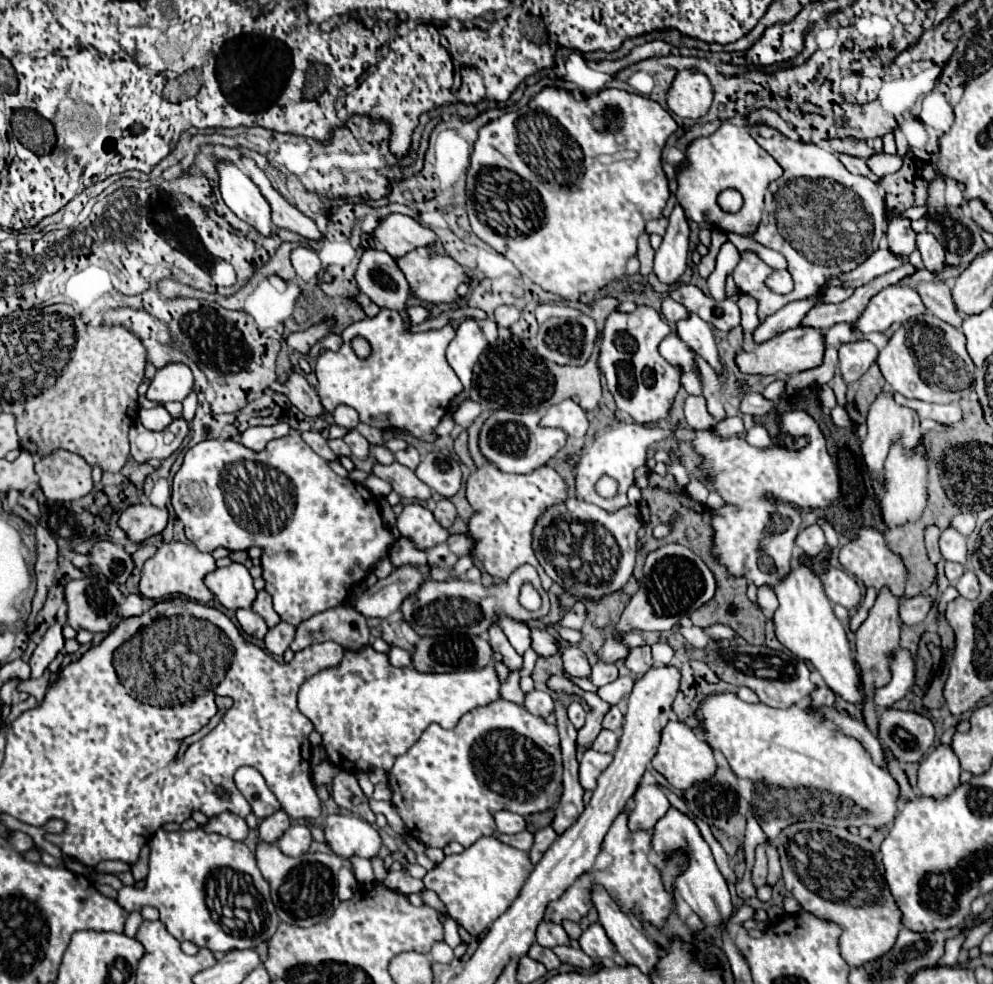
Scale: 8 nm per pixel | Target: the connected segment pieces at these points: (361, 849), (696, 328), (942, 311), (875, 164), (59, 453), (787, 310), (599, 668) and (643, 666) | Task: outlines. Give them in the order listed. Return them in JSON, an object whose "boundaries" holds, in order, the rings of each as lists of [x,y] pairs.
{"boundaries":[[[[332,814],[324,824],[324,840],[336,856],[372,858],[380,846],[380,834],[358,816]]],[[[690,312],[688,318],[684,318],[676,324],[676,330],[716,370],[718,378],[722,378],[722,364],[718,358],[718,350],[716,350],[716,342],[714,342],[710,324],[704,322],[696,312]]],[[[920,282],[918,286],[914,286],[914,290],[920,294],[924,306],[938,316],[940,320],[960,326],[962,318],[956,312],[956,306],[952,302],[952,294],[950,294],[950,284],[946,282],[938,282],[938,284],[928,284],[928,282]]],[[[880,152],[880,154],[874,154],[866,160],[868,168],[872,170],[872,174],[876,174],[878,178],[886,176],[886,174],[892,174],[892,172],[898,172],[900,166],[902,166],[902,158],[898,154],[886,154],[886,152]]],[[[58,449],[38,459],[35,471],[40,478],[40,488],[50,500],[76,500],[90,493],[94,486],[92,467],[83,458],[67,450]]],[[[808,298],[808,300],[802,300],[802,302],[790,302],[790,304],[786,304],[782,310],[778,310],[776,314],[768,316],[766,320],[762,320],[758,324],[758,328],[752,334],[754,344],[766,342],[766,340],[770,340],[770,338],[774,338],[774,336],[790,330],[790,328],[796,328],[798,322],[804,318],[806,310],[810,310],[810,306],[814,306],[818,302],[820,302],[820,298]]],[[[600,662],[600,664],[594,664],[592,666],[590,680],[592,680],[594,686],[604,686],[604,684],[616,680],[616,678],[618,678],[618,670],[616,670],[614,664],[602,664]]],[[[640,646],[640,648],[630,648],[628,656],[624,658],[626,668],[630,668],[636,674],[644,674],[654,662],[650,656],[650,646]]]]}

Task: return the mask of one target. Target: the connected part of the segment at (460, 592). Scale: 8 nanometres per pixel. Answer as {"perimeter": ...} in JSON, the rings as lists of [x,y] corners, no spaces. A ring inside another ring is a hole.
{"perimeter":[[[520,566],[506,582],[502,582],[498,586],[488,586],[488,588],[474,584],[470,580],[460,580],[460,578],[448,578],[444,582],[426,580],[426,582],[422,582],[420,590],[414,596],[410,596],[402,602],[400,612],[402,612],[404,622],[410,624],[418,632],[418,636],[440,636],[446,632],[484,634],[488,630],[488,626],[492,622],[496,622],[496,618],[502,612],[506,612],[508,616],[512,616],[514,620],[520,620],[520,622],[530,622],[530,620],[538,620],[538,618],[546,616],[548,614],[548,594],[542,590],[536,570],[532,566]],[[526,582],[532,584],[542,596],[542,606],[538,612],[530,612],[524,606],[520,606],[520,602],[518,602],[518,590]]]}

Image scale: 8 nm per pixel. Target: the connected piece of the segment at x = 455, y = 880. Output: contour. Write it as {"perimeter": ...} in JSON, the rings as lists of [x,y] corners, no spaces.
{"perimeter":[[[482,836],[472,846],[468,846],[462,854],[446,856],[440,864],[436,864],[436,868],[426,872],[426,876],[422,880],[424,880],[426,888],[430,888],[438,894],[438,898],[446,906],[446,914],[456,924],[460,924],[472,936],[480,936],[498,916],[502,916],[508,910],[508,906],[518,896],[528,872],[530,872],[530,858],[528,858],[526,852],[498,842],[496,836]]]}

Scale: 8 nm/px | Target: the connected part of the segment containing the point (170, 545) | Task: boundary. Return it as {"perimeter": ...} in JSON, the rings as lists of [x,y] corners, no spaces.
{"perimeter":[[[164,542],[156,554],[146,560],[144,570],[142,570],[142,580],[140,580],[140,594],[144,598],[166,598],[166,596],[174,596],[174,594],[184,594],[190,600],[196,602],[208,602],[212,598],[210,590],[204,586],[202,578],[212,572],[216,568],[212,554],[204,554],[198,548],[190,546],[190,544],[182,544],[182,542]]]}

